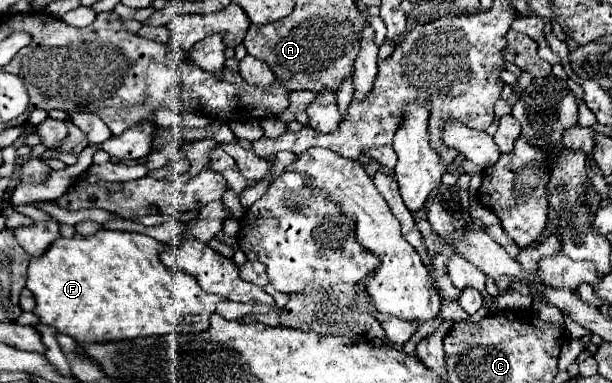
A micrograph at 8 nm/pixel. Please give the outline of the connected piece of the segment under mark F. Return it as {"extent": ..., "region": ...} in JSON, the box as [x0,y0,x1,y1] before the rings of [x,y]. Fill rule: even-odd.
{"extent":[26,230,224,344],"region":[[[100,230],[94,236],[60,236],[42,256],[30,260],[26,288],[34,292],[36,298],[34,314],[40,316],[42,324],[54,326],[58,332],[86,344],[204,332],[210,326],[210,314],[214,314],[216,304],[224,298],[218,294],[202,292],[196,278],[184,270],[168,268],[162,262],[164,250],[166,244],[138,232]]]}

